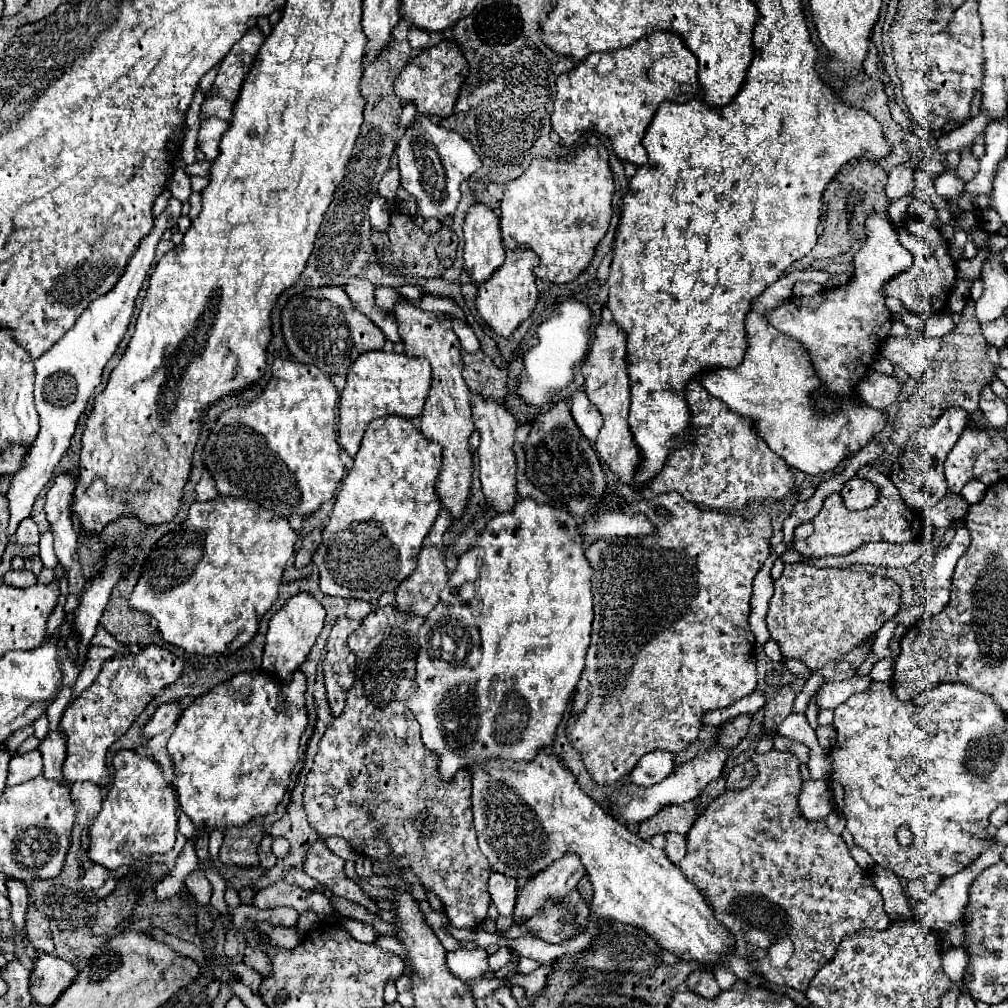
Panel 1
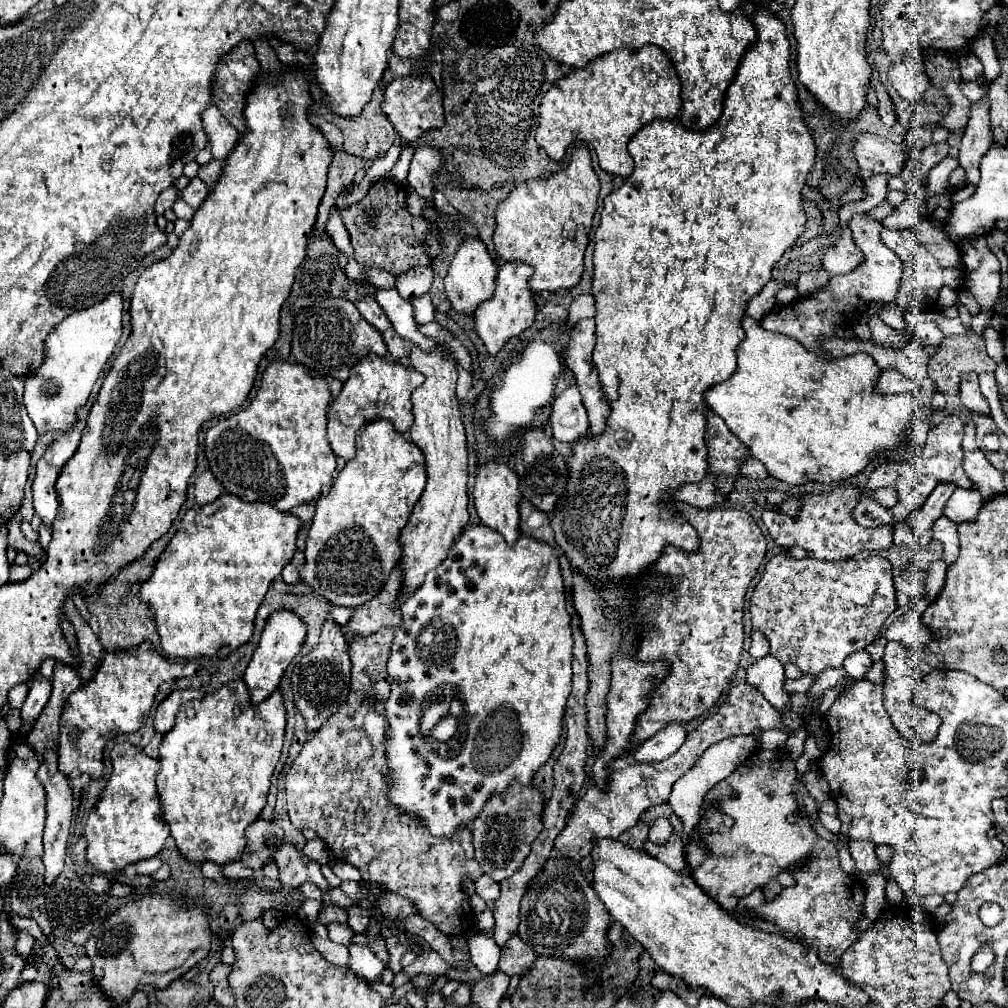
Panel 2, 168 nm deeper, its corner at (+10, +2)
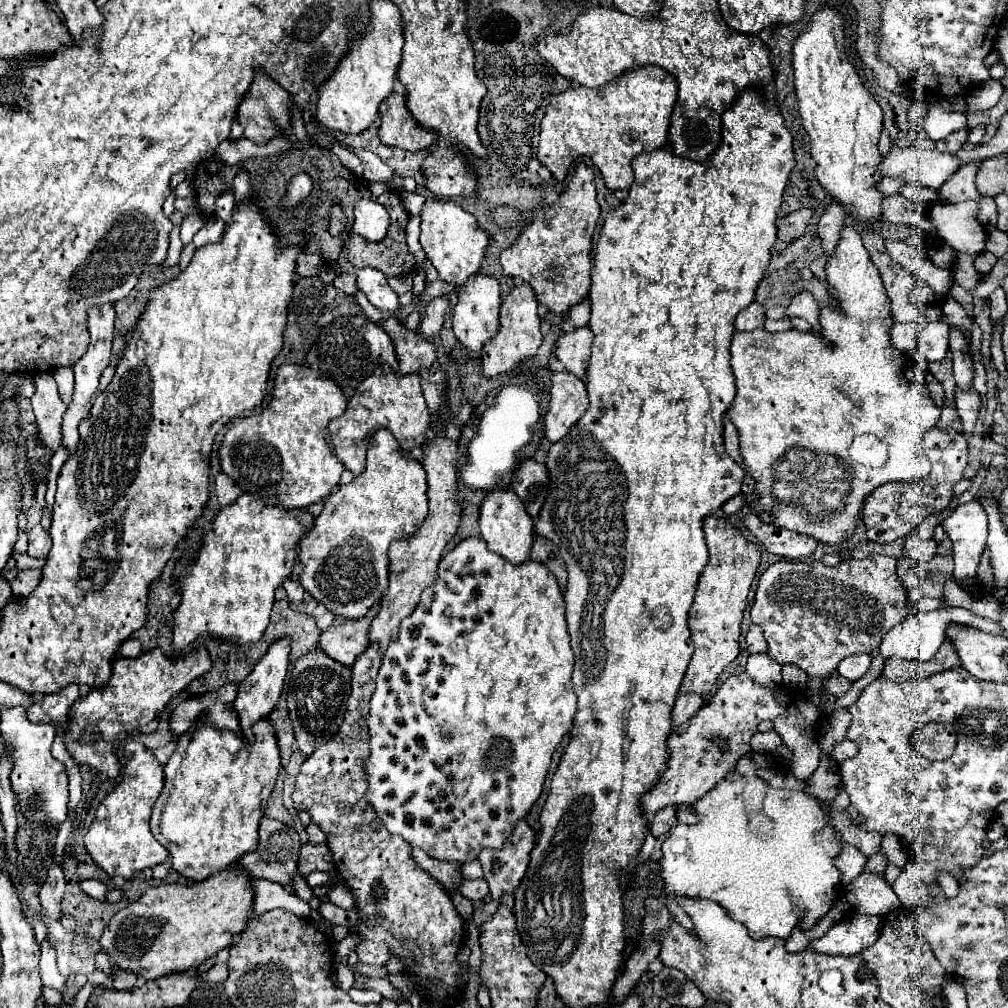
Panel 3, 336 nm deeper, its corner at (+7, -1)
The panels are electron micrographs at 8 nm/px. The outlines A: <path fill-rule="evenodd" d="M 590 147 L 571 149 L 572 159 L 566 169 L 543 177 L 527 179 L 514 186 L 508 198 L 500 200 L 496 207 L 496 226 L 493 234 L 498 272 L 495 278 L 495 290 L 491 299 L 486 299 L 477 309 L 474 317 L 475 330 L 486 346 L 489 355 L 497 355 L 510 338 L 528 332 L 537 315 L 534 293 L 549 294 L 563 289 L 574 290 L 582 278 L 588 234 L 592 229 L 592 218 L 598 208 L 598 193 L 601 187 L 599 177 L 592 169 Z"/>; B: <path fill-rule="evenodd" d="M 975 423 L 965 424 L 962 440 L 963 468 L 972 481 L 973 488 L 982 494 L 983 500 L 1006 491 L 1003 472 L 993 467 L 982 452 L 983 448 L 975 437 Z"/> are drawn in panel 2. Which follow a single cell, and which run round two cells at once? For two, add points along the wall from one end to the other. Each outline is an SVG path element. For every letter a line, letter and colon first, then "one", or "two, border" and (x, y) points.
A: two, border (500, 260), (516, 259), (526, 262), (532, 268), (528, 285), (533, 293)
B: one

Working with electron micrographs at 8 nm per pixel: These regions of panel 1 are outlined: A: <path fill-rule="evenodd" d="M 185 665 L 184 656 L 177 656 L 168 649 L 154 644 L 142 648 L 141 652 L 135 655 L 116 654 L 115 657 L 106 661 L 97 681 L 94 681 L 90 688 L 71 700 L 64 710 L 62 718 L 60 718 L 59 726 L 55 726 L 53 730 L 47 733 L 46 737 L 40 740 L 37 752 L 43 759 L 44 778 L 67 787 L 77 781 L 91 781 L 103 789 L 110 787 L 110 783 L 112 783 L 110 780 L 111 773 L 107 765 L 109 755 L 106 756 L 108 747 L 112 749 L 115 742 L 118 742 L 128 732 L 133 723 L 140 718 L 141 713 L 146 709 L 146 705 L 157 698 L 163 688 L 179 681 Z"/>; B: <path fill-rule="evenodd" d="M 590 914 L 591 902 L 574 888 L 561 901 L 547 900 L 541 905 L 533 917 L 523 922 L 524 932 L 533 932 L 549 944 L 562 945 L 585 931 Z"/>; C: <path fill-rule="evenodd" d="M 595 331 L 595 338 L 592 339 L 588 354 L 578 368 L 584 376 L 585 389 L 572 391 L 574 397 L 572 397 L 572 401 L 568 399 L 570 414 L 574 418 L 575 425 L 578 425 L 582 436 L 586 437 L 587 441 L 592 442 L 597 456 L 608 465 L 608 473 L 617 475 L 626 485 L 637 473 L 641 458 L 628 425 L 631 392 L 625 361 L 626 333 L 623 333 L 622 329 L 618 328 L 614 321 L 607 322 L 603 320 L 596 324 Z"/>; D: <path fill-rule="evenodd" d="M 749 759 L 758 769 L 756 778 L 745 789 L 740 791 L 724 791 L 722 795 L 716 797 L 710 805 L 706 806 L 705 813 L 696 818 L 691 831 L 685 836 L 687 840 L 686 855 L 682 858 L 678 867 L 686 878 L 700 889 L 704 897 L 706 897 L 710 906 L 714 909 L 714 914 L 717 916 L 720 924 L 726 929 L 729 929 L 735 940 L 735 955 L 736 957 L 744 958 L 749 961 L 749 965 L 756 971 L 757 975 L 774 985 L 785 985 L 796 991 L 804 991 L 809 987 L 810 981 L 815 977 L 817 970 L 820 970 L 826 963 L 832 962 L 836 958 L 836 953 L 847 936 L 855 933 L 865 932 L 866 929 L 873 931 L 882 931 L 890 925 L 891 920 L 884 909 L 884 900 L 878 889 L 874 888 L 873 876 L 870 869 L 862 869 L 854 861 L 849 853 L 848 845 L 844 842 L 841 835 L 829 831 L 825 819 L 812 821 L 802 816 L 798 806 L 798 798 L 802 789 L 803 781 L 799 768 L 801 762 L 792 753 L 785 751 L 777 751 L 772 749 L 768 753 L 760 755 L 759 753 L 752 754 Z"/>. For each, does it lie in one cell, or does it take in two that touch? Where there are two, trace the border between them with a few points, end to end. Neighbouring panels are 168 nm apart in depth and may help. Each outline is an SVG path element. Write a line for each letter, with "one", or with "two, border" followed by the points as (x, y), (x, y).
A: two, border (59, 726), (66, 743), (66, 756), (61, 773), (70, 784)
B: one
C: two, border (584, 389), (587, 398), (597, 408), (602, 418), (602, 425), (592, 443)
D: one

